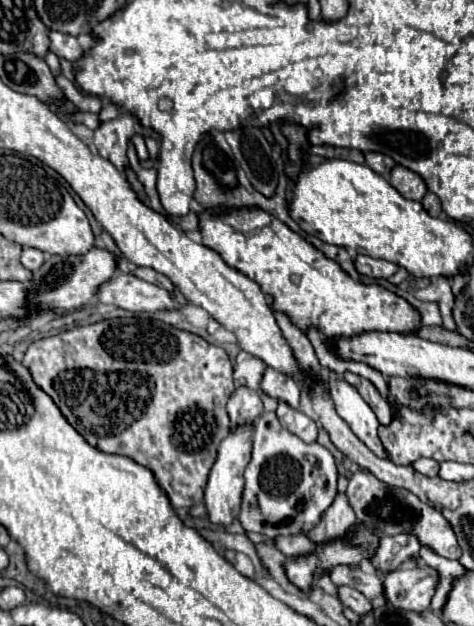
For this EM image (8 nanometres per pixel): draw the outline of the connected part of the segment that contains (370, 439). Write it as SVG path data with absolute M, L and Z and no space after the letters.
M330 372L330 394L336 406L338 416L354 430L354 434L358 434L358 438L378 456L388 460L388 452L382 446L380 438L378 438L378 418L376 414L370 410L370 406L362 400L362 396L354 390L354 386L350 386L346 380L340 380L334 372Z

